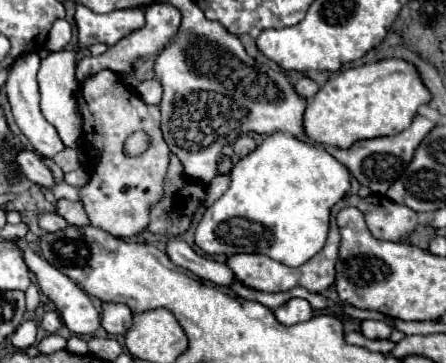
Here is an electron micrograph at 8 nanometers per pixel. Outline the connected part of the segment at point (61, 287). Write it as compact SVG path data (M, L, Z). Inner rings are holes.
M17 240L17 244L19 244L19 248L23 250L27 268L35 274L39 288L55 302L55 306L57 306L57 310L59 310L59 314L61 314L61 318L63 318L63 324L65 324L73 334L77 334L77 336L81 336L81 334L93 334L93 332L101 326L101 322L99 322L99 312L97 312L97 308L93 306L93 302L91 302L91 298L87 296L87 292L85 292L81 286L77 286L71 278L67 278L63 272L59 272L55 266L51 266L47 260L43 260L39 254L35 254L35 252L29 248L29 244L25 244L23 240Z

